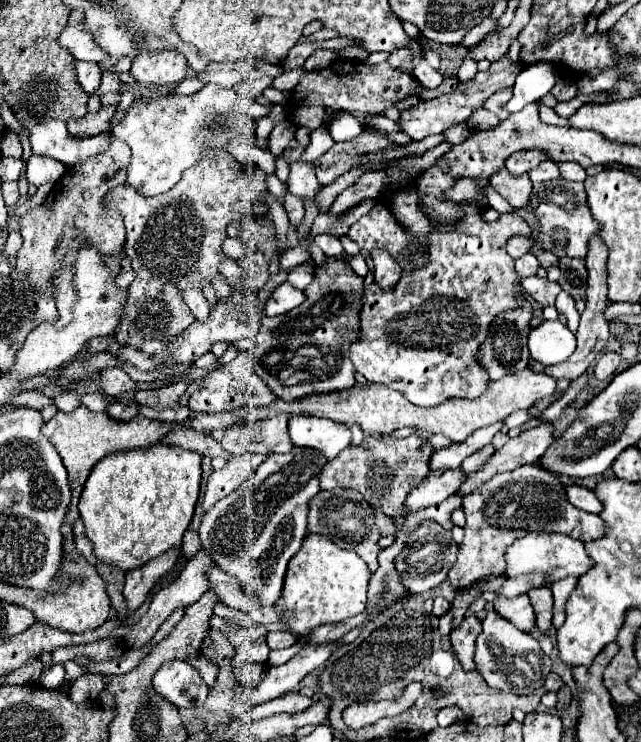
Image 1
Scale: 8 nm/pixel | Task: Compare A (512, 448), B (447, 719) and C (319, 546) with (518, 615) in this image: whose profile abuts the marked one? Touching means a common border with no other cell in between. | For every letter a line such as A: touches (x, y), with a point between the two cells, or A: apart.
A: apart
B: apart
C: apart

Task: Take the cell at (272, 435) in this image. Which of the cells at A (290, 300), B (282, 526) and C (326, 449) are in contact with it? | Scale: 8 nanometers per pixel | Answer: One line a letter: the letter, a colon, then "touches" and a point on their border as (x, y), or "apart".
A: apart
B: touches (280, 452)
C: touches (288, 432)

